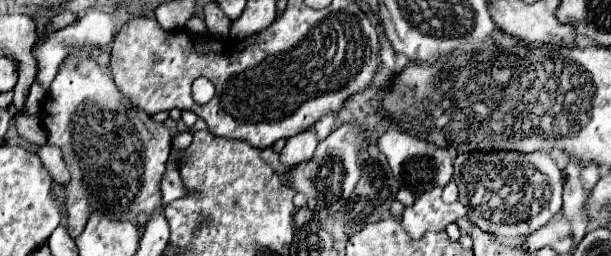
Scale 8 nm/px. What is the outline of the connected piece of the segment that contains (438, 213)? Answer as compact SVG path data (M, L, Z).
M432 188L424 192L412 206L408 206L402 214L402 226L410 234L412 240L422 238L426 232L444 230L450 222L466 216L468 208L460 202L446 204L442 202L442 188Z

